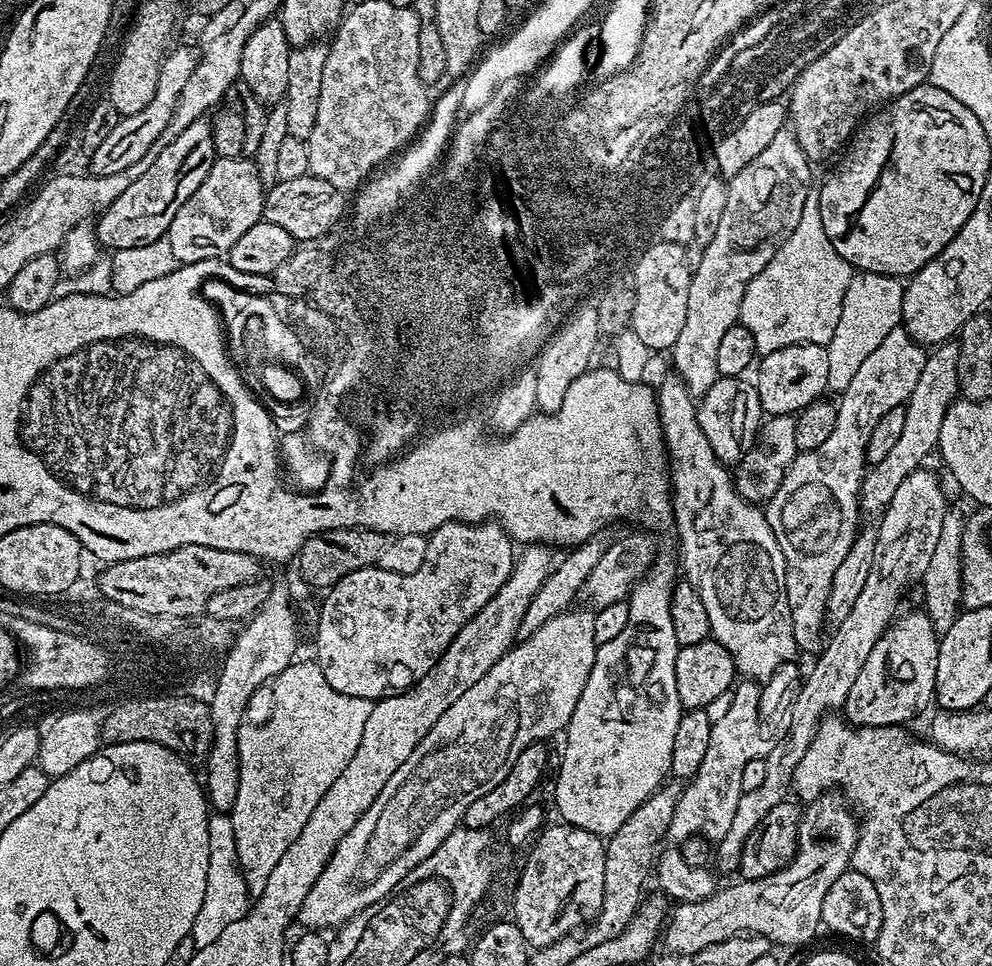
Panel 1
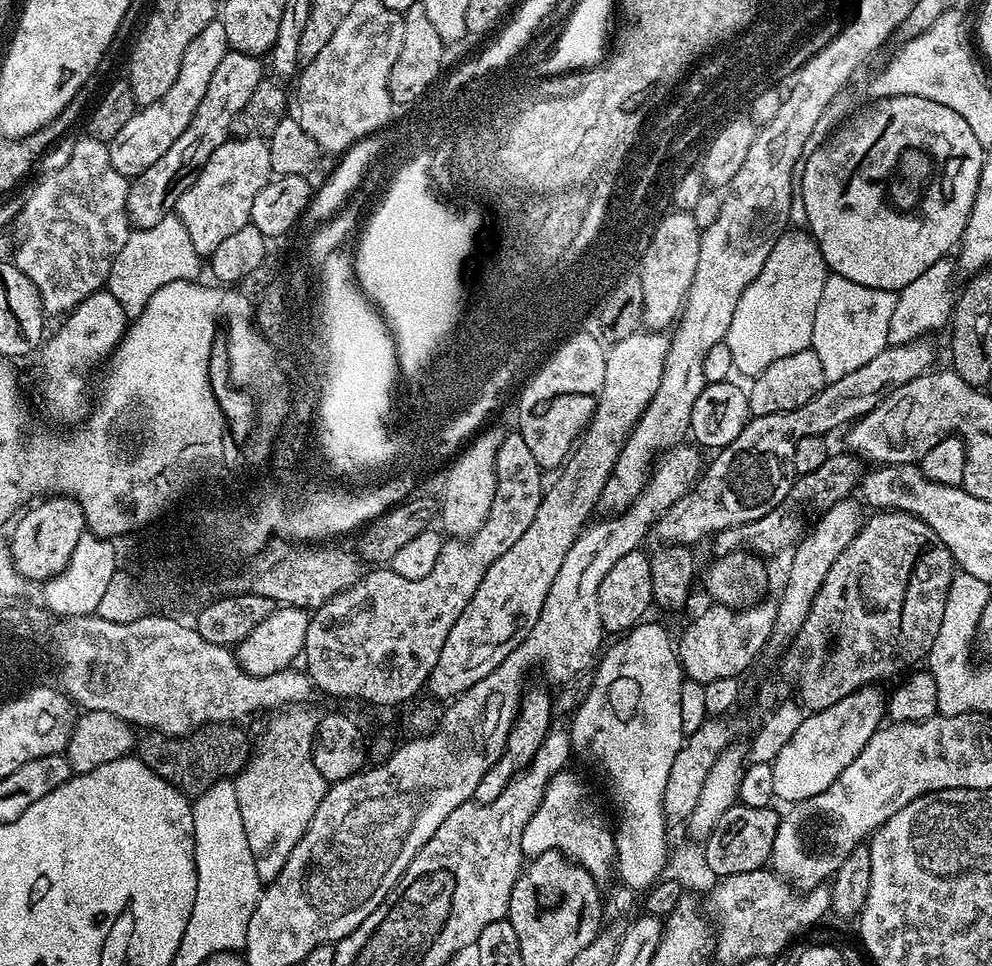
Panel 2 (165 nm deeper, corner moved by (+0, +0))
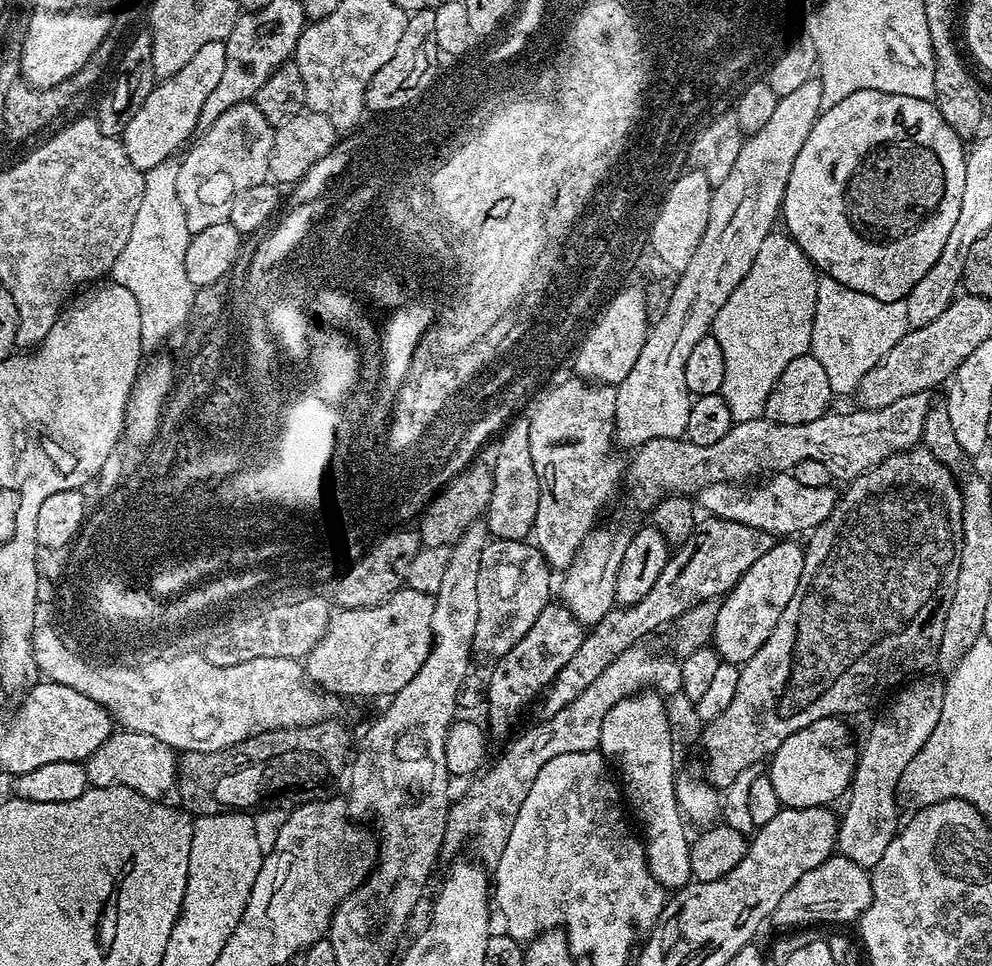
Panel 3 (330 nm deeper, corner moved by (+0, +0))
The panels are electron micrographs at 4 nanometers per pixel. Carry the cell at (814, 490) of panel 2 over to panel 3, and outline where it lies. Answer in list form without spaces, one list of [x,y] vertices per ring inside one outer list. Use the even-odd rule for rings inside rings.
[[[709,515],[697,523],[696,528],[690,534],[690,538],[685,544],[679,545],[674,554],[669,555],[666,566],[662,574],[654,581],[652,589],[646,593],[646,598],[639,599],[633,604],[623,606],[613,606],[602,618],[602,622],[591,625],[587,629],[582,646],[574,650],[570,657],[570,662],[558,670],[558,674],[548,685],[543,693],[545,717],[558,714],[586,686],[590,686],[602,675],[602,670],[618,658],[626,650],[641,643],[651,632],[656,632],[660,627],[671,625],[686,610],[691,610],[693,606],[698,606],[698,602],[706,602],[722,598],[731,592],[733,586],[770,550],[778,543],[777,537],[766,530],[755,529],[754,526],[743,525],[742,522],[728,521],[721,517]]]

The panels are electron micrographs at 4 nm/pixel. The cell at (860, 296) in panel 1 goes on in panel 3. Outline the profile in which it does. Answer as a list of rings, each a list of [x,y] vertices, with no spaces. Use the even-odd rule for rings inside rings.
[[[823,275],[817,279],[809,351],[826,370],[835,395],[855,393],[866,371],[880,364],[909,329],[905,299],[882,302],[861,291],[851,290],[829,276]]]

